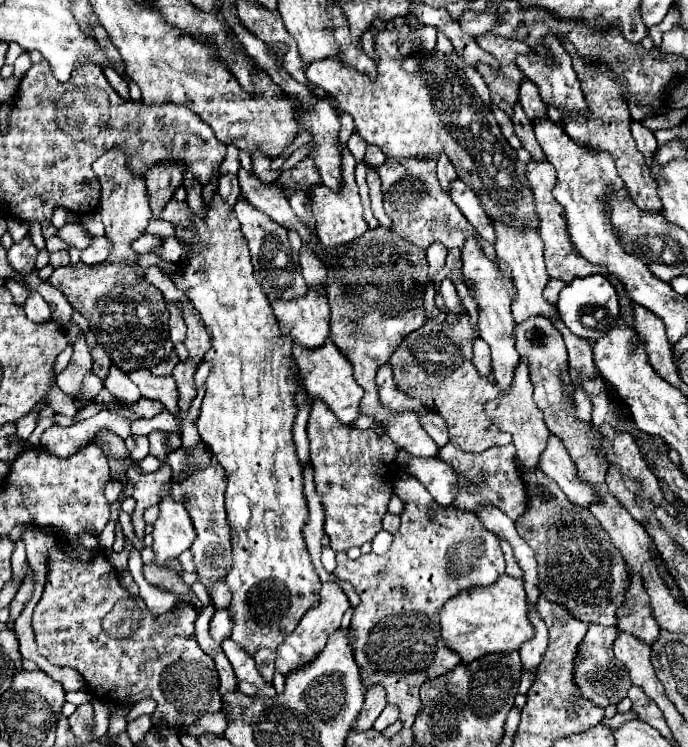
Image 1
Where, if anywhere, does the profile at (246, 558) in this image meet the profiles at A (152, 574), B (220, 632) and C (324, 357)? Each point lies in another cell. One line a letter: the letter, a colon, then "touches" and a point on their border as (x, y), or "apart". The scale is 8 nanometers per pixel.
A: apart
B: touches (231, 621)
C: touches (292, 355)

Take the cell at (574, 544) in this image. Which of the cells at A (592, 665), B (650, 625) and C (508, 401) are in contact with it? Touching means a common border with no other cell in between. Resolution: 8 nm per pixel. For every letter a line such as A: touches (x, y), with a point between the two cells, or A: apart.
A: touches (602, 625)
B: touches (624, 600)
C: touches (525, 468)

